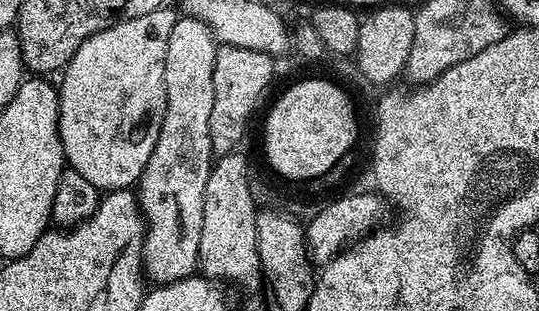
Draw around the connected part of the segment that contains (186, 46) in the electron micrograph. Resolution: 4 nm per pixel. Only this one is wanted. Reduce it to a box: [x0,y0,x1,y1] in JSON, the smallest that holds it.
[136,16,219,284]

